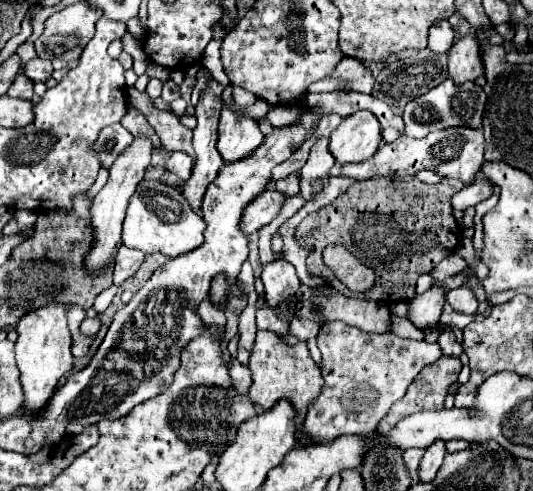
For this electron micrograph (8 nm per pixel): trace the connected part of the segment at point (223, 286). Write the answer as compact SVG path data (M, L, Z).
M218 276L216 280L212 280L212 288L210 288L210 302L214 306L220 306L232 298L248 298L246 292L242 290L242 286L238 282L228 282L226 276Z

